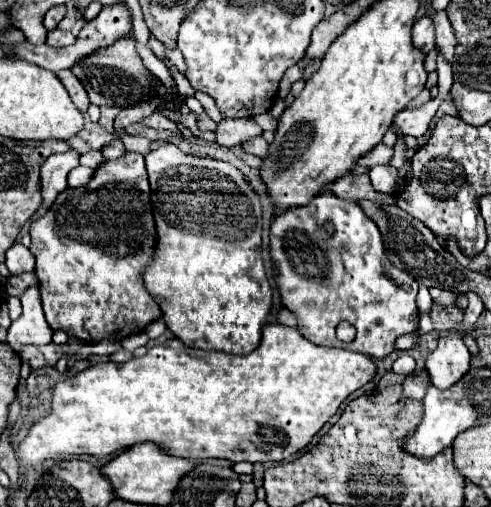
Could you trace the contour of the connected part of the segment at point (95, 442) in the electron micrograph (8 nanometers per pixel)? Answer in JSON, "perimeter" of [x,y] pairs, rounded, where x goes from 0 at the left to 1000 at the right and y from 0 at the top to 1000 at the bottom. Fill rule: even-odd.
{"perimeter":[[[558,637],[538,641],[525,688],[505,700],[407,692],[375,684],[363,669],[314,680],[285,708],[257,716],[208,712],[106,767],[102,819],[65,838],[37,893],[45,917],[81,917],[94,905],[122,909],[138,897],[224,897],[281,874],[314,874],[338,893],[375,905],[468,905],[505,913],[574,909],[619,886],[635,862],[688,811],[692,795],[741,763],[766,740],[749,700],[648,684],[607,649]]]}

